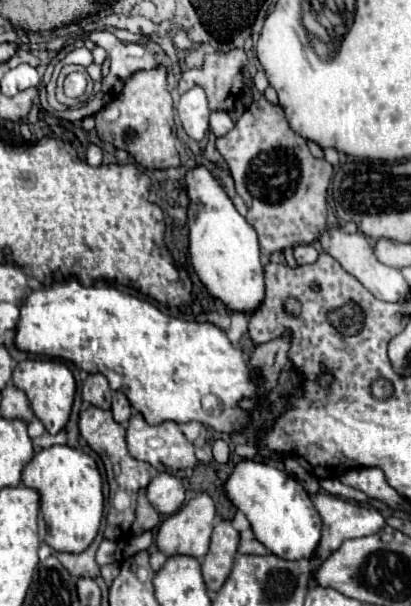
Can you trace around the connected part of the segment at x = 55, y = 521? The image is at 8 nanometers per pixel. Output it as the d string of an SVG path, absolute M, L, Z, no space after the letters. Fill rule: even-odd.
M53 445L35 453L23 469L21 479L41 495L41 513L47 523L47 545L65 553L85 551L95 539L103 517L103 481L95 459L69 445Z

